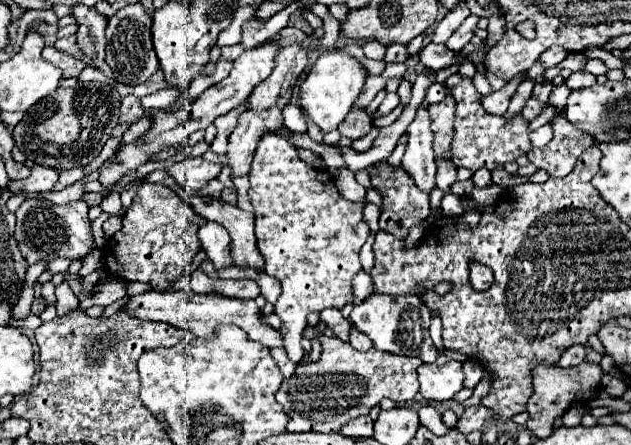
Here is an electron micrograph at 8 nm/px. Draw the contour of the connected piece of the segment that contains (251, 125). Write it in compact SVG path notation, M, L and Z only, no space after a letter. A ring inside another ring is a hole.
M291 45L291 47L283 47L275 59L275 69L273 73L261 81L251 97L249 97L249 109L239 117L237 127L233 129L233 133L229 135L229 145L227 145L227 167L231 167L231 179L239 179L239 177L247 177L251 171L251 159L257 147L257 141L261 139L263 133L267 131L277 131L283 125L283 117L281 117L281 109L289 103L291 99L291 89L297 81L297 77L305 71L309 59L307 59L307 49L301 45Z

